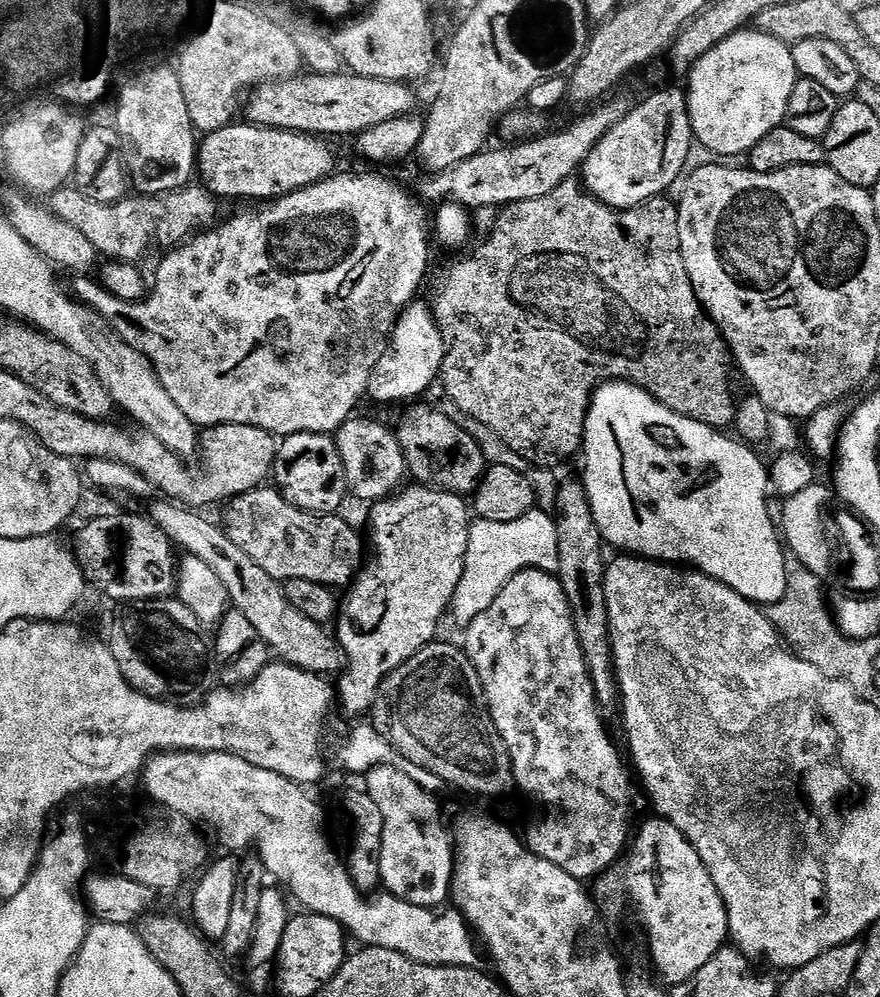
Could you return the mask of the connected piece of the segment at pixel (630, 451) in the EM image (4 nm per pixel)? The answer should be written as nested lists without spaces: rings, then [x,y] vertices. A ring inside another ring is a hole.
[[[609,382],[601,384],[592,395],[592,405],[588,407],[586,422],[584,423],[584,477],[582,483],[588,492],[590,506],[594,510],[594,518],[598,522],[600,535],[609,545],[612,544],[624,554],[631,554],[646,560],[659,560],[666,564],[677,566],[691,566],[697,572],[704,572],[710,578],[730,586],[742,598],[751,600],[757,606],[771,606],[779,602],[786,594],[788,585],[789,561],[784,561],[785,549],[782,547],[781,537],[778,535],[778,524],[772,521],[768,513],[768,492],[770,493],[770,472],[749,445],[733,438],[723,431],[706,426],[702,422],[694,422],[658,402],[646,390],[642,390],[636,384],[623,382]]]

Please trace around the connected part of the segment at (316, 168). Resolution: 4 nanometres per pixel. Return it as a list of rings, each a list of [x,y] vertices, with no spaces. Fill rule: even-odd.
[[[233,122],[222,130],[207,133],[198,144],[198,176],[203,187],[221,201],[239,197],[248,202],[267,202],[291,192],[302,190],[320,180],[326,180],[337,171],[336,156],[325,137],[306,132],[292,132],[286,128],[268,128],[249,122]]]

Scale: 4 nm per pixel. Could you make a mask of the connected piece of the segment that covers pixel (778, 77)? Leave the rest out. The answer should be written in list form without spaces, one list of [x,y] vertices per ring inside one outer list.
[[[741,30],[732,36],[727,36],[718,42],[698,63],[687,73],[688,88],[688,113],[690,126],[695,143],[700,144],[708,152],[713,152],[713,157],[740,156],[743,157],[770,130],[781,127],[787,121],[790,94],[794,94],[794,86],[798,73],[794,66],[792,49],[778,38],[759,30]]]

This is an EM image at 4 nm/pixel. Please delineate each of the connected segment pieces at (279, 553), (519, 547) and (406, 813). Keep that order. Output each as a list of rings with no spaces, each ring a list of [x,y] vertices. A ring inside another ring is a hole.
[[[259,486],[250,489],[249,492],[240,493],[223,505],[222,509],[224,509],[224,520],[222,519],[222,527],[224,529],[224,533],[230,538],[230,542],[234,542],[237,546],[239,546],[257,566],[262,566],[262,570],[266,570],[266,574],[270,574],[276,580],[287,582],[293,580],[294,578],[302,578],[306,582],[318,582],[319,584],[326,584],[336,590],[347,589],[349,585],[351,585],[352,581],[356,579],[356,573],[360,571],[362,565],[365,563],[365,541],[364,544],[362,541],[360,541],[359,534],[356,533],[355,530],[352,529],[342,517],[340,517],[340,514],[317,514],[314,512],[303,512],[303,510],[296,508],[290,502],[286,502],[284,495],[275,487],[266,487],[267,486]]]
[[[541,510],[522,514],[514,522],[475,521],[469,527],[466,562],[462,580],[455,591],[455,598],[450,605],[451,615],[460,628],[467,626],[482,614],[490,610],[494,598],[518,574],[527,568],[537,568],[543,572],[556,572],[558,562],[558,530],[555,519]]]
[[[390,766],[373,768],[366,780],[366,793],[382,814],[384,829],[378,855],[383,887],[414,906],[441,907],[452,894],[458,853],[453,833],[444,829],[440,808],[432,801],[435,800],[433,793],[422,790],[422,786],[402,774],[402,770]]]

